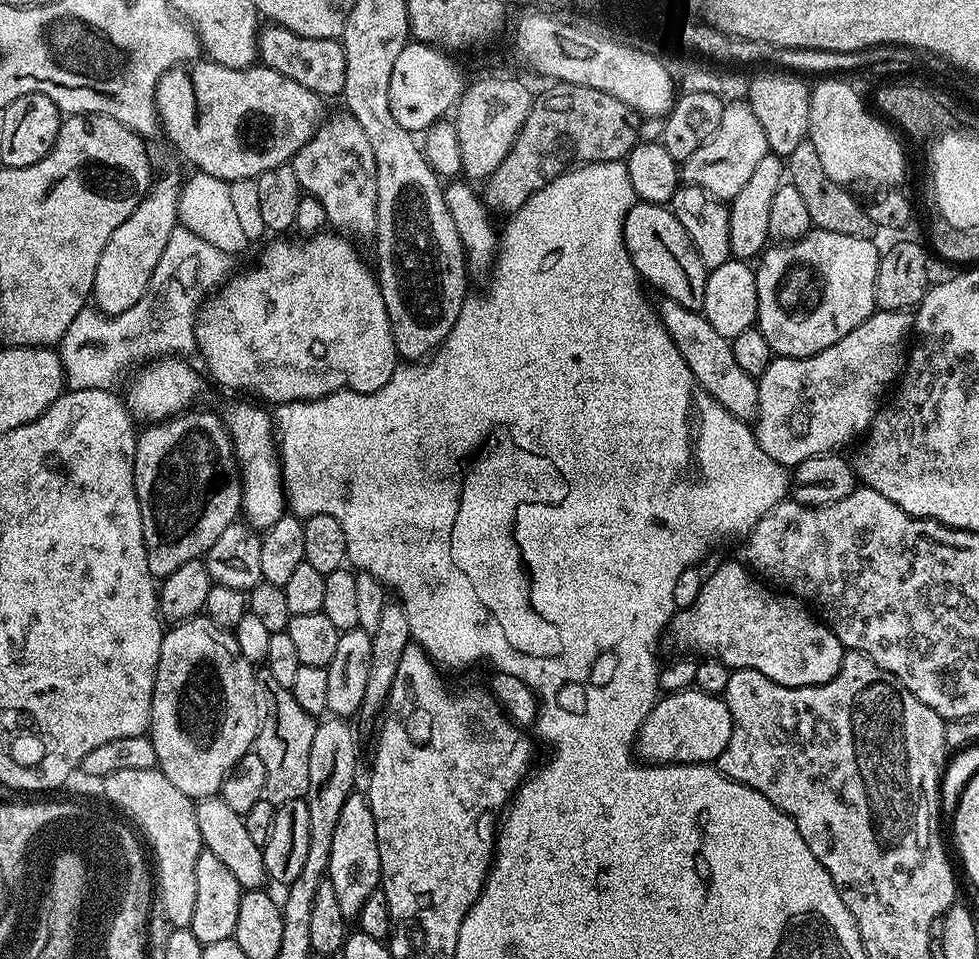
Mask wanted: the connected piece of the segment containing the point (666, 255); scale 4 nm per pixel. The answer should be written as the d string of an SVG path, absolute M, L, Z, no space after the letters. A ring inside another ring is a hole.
M643 202L633 204L624 219L624 241L641 281L652 283L661 297L686 306L686 310L703 309L709 269L705 268L702 258L698 258L690 234L682 230L682 222L678 222L671 207Z

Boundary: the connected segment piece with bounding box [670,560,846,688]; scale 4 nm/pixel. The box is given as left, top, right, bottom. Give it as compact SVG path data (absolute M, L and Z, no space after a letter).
M728 560L725 564L720 564L711 573L707 573L704 585L702 586L702 594L698 594L698 598L688 608L681 608L672 617L670 625L670 636L672 632L672 640L681 648L681 653L696 654L692 652L701 652L701 657L717 660L726 665L727 668L733 670L737 668L749 668L750 670L758 670L758 674L762 674L766 678L770 678L774 682L778 682L782 686L790 686L791 688L805 688L806 686L814 686L815 684L825 684L830 682L830 678L834 678L838 674L838 670L844 661L845 647L838 642L838 638L829 630L828 625L823 620L817 618L801 601L797 600L791 594L781 594L779 591L773 590L763 579L757 578L743 563L735 564L734 561Z

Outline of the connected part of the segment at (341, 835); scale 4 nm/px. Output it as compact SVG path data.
M354 790L346 798L346 802L342 802L342 810L338 813L338 826L334 826L334 842L330 846L330 866L326 878L330 886L334 886L334 894L338 897L338 903L345 918L359 917L366 898L370 898L370 894L374 894L380 888L378 830L374 826L374 814L363 791Z

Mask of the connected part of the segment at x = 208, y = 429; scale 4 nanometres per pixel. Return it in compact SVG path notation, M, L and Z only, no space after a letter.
M189 410L181 412L178 416L171 419L152 422L147 425L148 428L139 433L136 438L136 457L134 458L134 490L138 494L138 506L142 514L142 534L144 535L144 545L148 551L148 561L150 562L150 570L153 576L163 578L174 574L174 570L178 570L178 566L186 566L186 562L198 560L205 556L210 550L210 546L214 546L214 542L218 542L218 537L226 531L226 526L237 523L238 517L242 512L242 494L244 486L240 479L240 470L236 453L232 450L232 439L228 433L223 419L219 415L216 416L212 412L196 412L197 410Z

